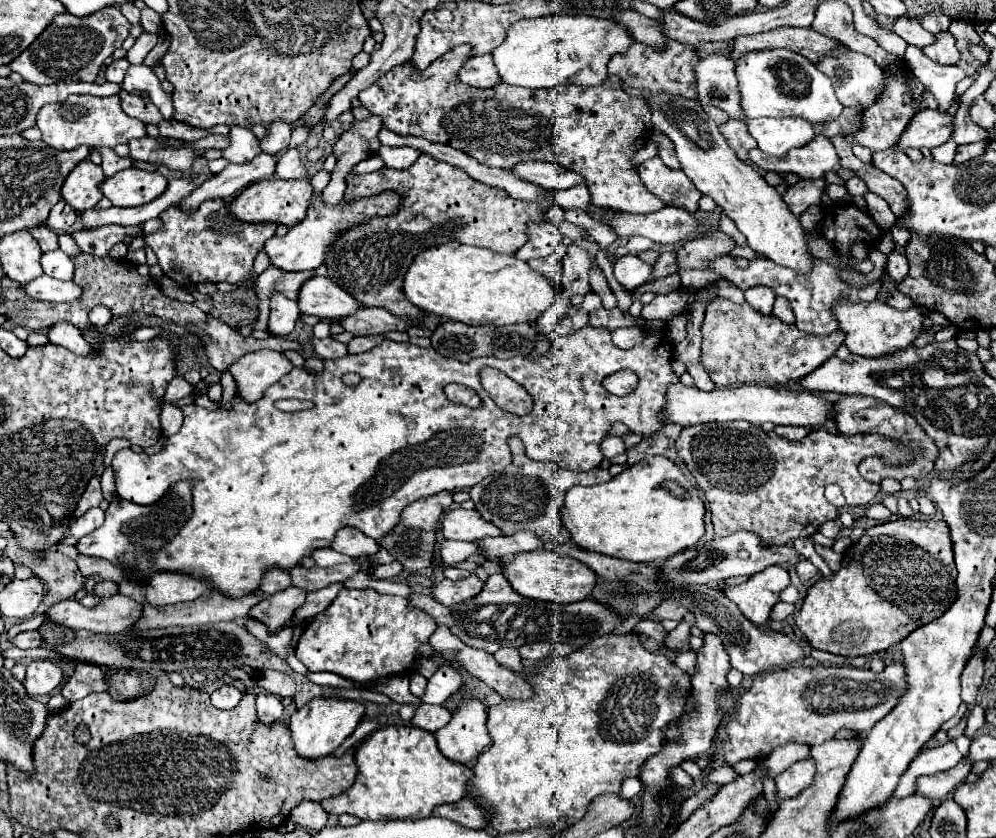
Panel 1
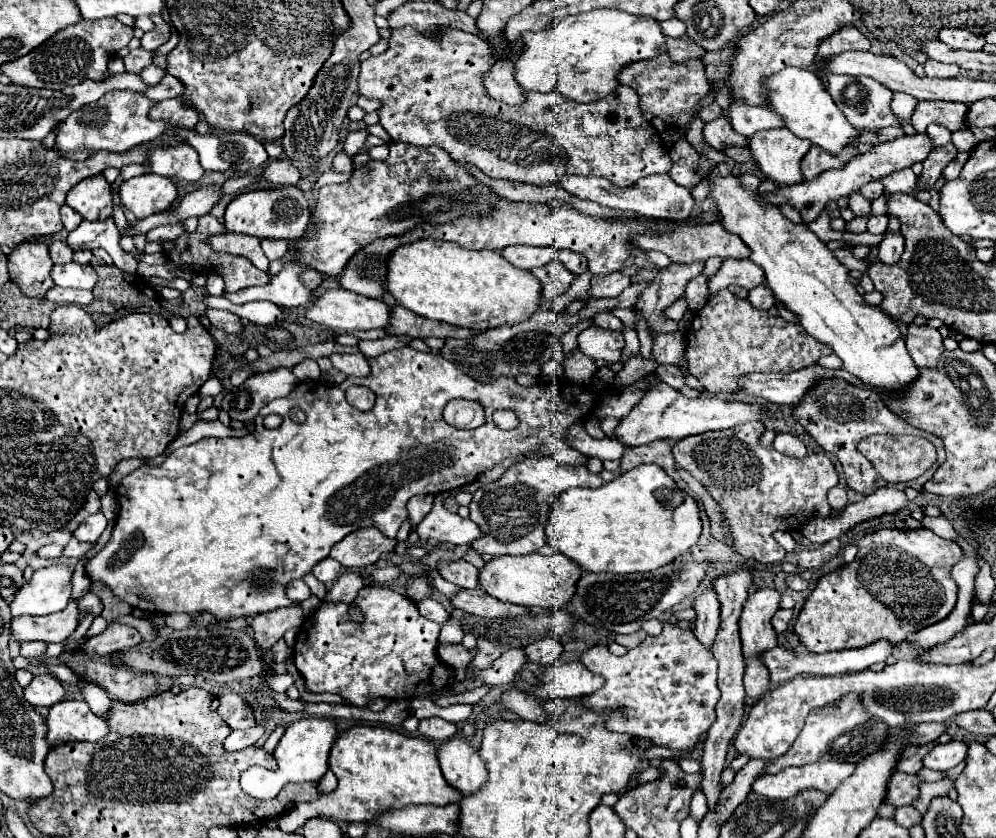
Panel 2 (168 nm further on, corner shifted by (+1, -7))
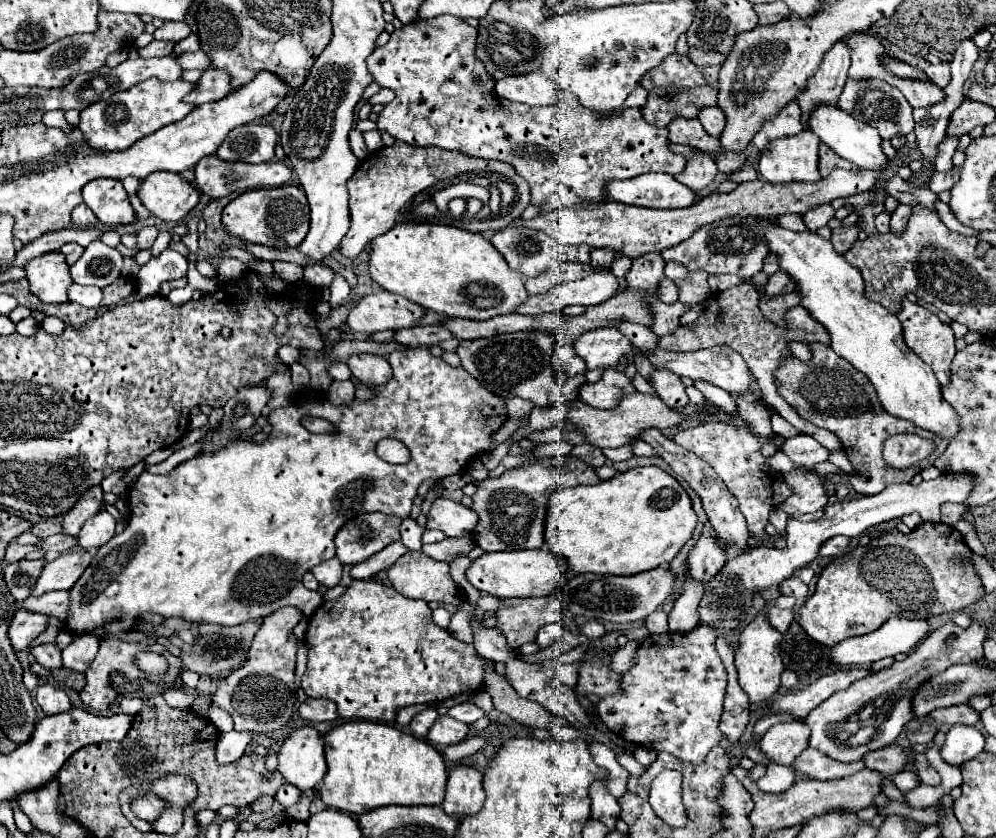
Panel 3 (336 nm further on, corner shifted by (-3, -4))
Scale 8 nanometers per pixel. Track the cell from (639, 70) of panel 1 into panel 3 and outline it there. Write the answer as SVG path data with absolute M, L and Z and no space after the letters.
M672 53L670 57L666 57L666 61L662 61L658 69L652 69L652 73L650 75L646 73L646 77L642 77L640 81L640 85L646 91L654 87L682 89L682 87L696 87L704 83L706 81L700 69L688 57L682 57L678 53Z

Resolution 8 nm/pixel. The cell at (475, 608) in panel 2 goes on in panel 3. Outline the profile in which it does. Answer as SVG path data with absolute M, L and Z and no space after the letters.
M557 595L528 597L528 599L502 599L504 605L496 611L498 629L508 639L512 649L534 641L538 629L546 623L558 623L563 618L562 601Z

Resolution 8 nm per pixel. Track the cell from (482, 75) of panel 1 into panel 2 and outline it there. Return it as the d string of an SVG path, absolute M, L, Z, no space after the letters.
M498 60L482 78L482 84L488 92L488 96L492 96L494 100L506 102L506 104L522 104L524 100L524 92L522 88L518 88L518 84L514 84L512 78L512 62L510 60Z

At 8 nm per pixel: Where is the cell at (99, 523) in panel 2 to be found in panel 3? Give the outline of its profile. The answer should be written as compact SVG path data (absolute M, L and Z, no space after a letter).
M100 511L90 517L90 521L86 521L86 525L80 529L76 535L76 545L82 549L98 549L114 537L114 529L116 519L108 511Z

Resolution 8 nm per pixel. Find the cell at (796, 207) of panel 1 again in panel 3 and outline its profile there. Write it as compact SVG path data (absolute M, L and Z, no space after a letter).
M782 215L778 219L778 225L782 225L784 229L792 229L796 233L802 233L802 231L808 231L808 227L804 225L802 217L800 215Z

